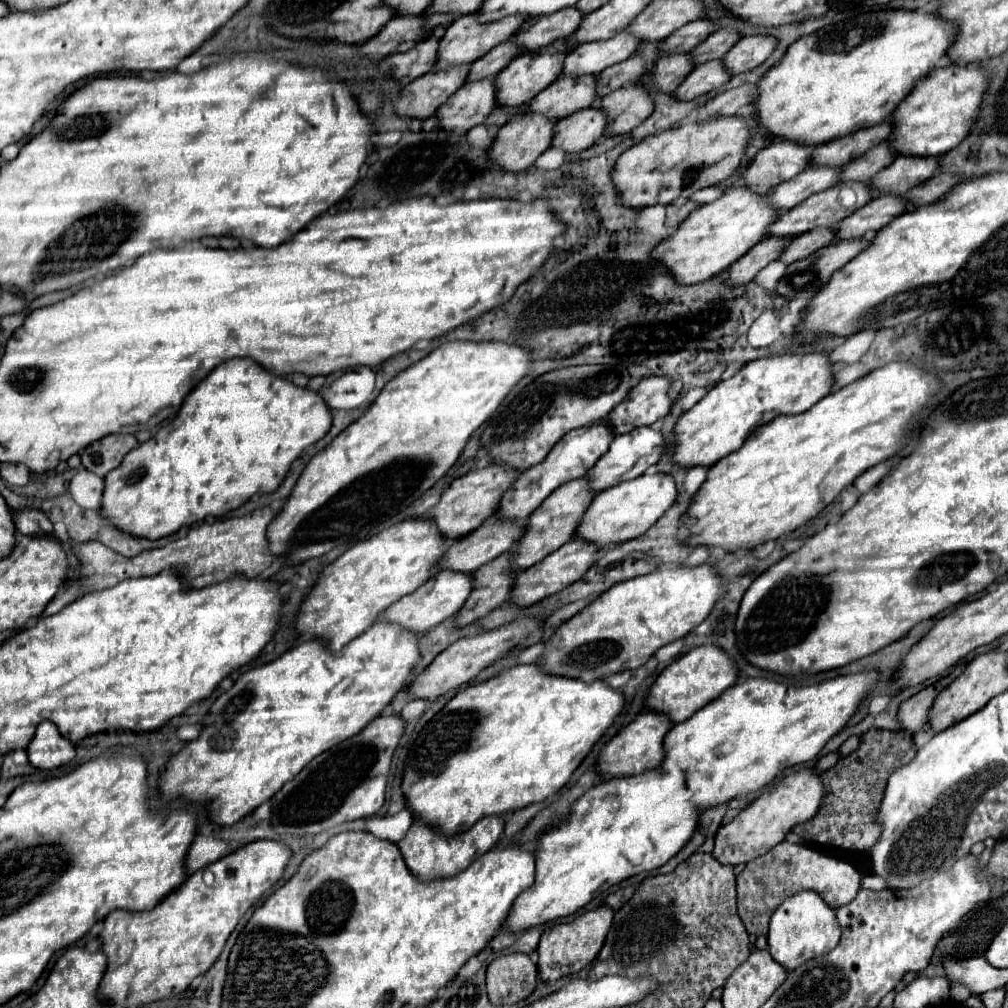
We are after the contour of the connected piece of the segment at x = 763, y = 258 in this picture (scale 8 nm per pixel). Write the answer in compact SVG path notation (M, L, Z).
M777 237L763 239L761 243L757 243L757 247L749 249L737 263L733 263L733 265L727 269L725 283L729 283L731 287L749 283L757 271L761 271L761 269L763 269L765 265L769 265L771 261L779 259L779 255L781 255L783 249L789 245L789 241L791 241L789 237L787 237L787 239L777 239Z

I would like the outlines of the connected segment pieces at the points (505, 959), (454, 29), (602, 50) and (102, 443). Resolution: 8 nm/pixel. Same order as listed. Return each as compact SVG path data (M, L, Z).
M525 953L497 957L487 967L487 995L493 1005L513 1005L533 993L537 965Z
M463 15L459 19L455 19L443 33L441 37L441 51L437 51L437 67L433 67L433 71L451 67L451 65L465 65L465 63L473 63L479 57L483 57L485 53L489 53L493 47L497 47L499 43L505 43L525 21L525 17L521 15L513 15L513 17L505 17L493 23L477 23L475 15Z
M621 31L613 39L595 41L575 47L565 59L565 71L561 75L595 75L603 69L629 59L639 47L639 39Z
M107 435L89 445L87 449L83 449L81 453L83 467L99 477L105 477L137 445L139 443L133 435Z

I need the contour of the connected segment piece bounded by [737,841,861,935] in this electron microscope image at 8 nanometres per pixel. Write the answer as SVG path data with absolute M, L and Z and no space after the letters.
M781 841L763 857L747 863L745 871L737 877L737 911L751 935L767 935L771 913L793 893L803 889L817 891L831 907L841 907L857 897L861 889L861 873L837 857L819 853L811 847Z

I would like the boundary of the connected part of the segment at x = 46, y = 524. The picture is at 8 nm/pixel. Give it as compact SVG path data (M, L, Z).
M23 509L15 513L15 525L21 535L33 535L33 537L55 537L53 523L35 509Z

